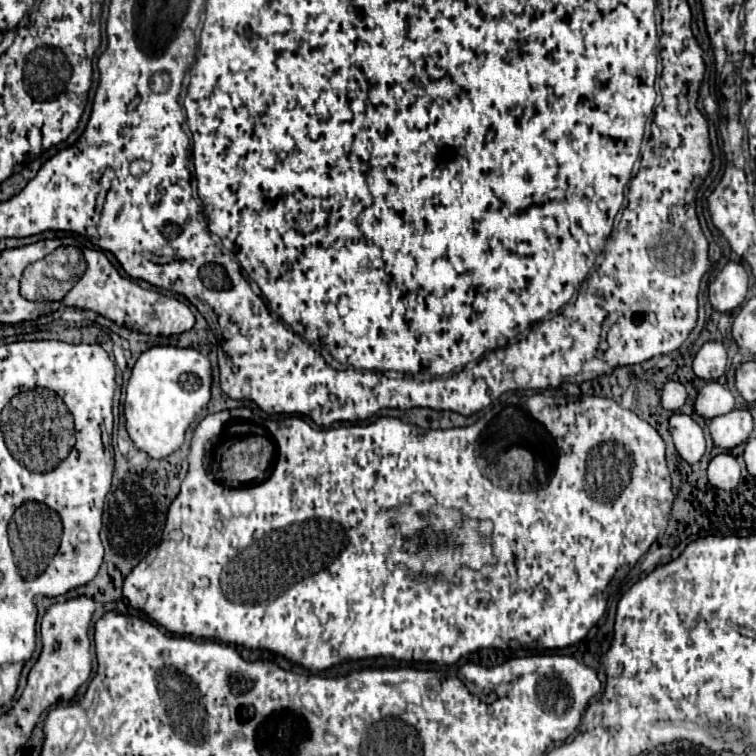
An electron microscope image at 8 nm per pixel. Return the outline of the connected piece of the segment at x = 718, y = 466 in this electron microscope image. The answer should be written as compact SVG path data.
M718 454L708 466L708 480L720 490L734 490L740 482L740 464L732 454Z

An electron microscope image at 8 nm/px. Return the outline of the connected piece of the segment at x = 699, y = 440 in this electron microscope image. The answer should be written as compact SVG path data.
M680 412L672 414L672 418L670 418L670 434L674 438L674 446L676 446L678 454L686 462L694 464L704 456L704 452L706 452L704 432L698 426L698 422L692 420L690 416L680 414Z

